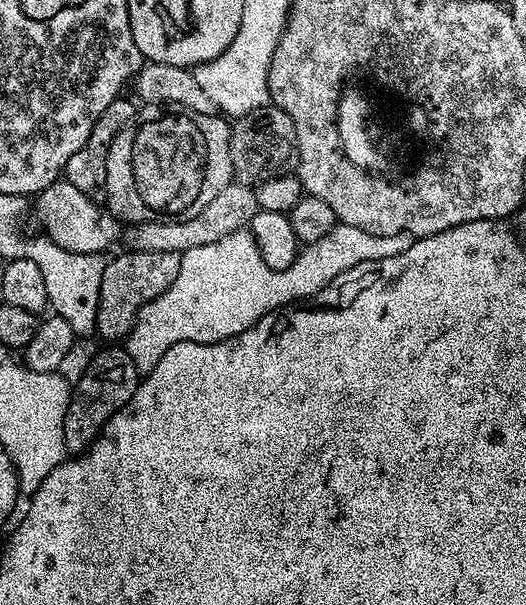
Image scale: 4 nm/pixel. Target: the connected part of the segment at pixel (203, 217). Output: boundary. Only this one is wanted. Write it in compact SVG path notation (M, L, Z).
M232 183L223 186L195 218L186 220L144 220L141 224L129 224L124 229L123 240L126 240L128 251L146 252L147 250L167 250L168 252L186 252L195 250L195 246L205 246L207 242L217 242L219 238L227 238L227 234L235 234L248 229L252 218L258 211L257 193L248 184Z

